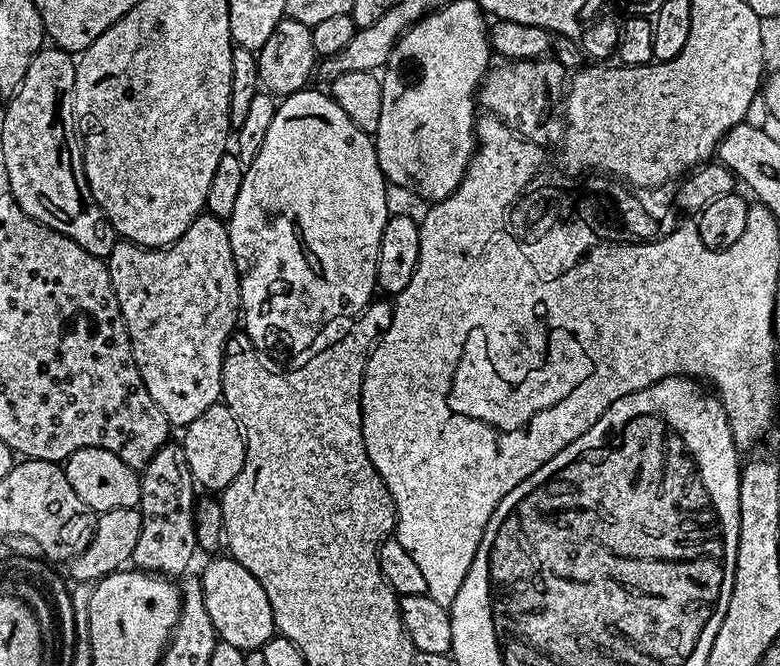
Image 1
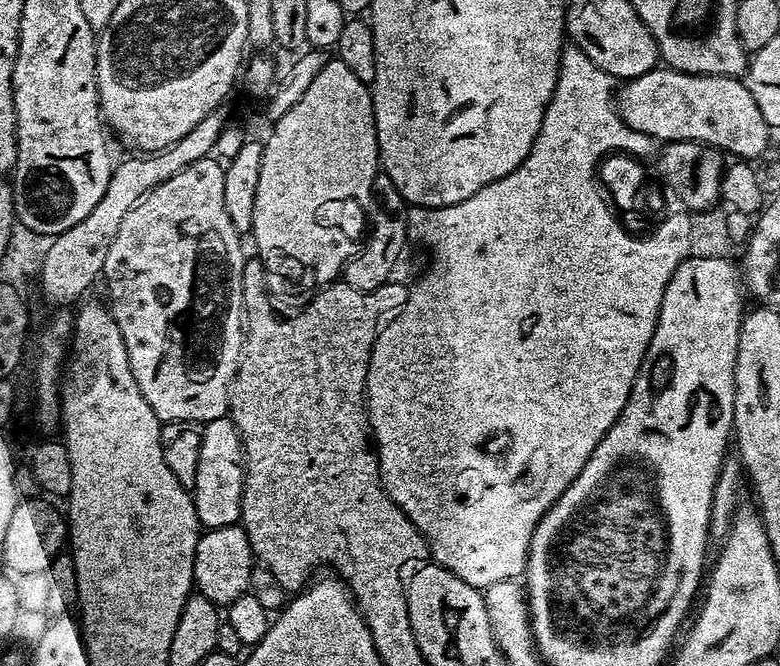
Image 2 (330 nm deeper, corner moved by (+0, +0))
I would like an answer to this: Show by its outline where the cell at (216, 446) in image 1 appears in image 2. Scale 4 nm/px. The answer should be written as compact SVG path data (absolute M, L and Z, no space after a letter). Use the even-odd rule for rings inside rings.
M228 416L207 421L203 425L203 430L202 450L198 458L198 470L194 481L196 513L205 529L225 528L231 524L239 525L246 475L244 443L240 441L240 431L237 430L236 423Z

